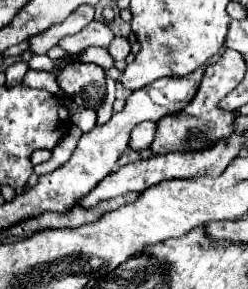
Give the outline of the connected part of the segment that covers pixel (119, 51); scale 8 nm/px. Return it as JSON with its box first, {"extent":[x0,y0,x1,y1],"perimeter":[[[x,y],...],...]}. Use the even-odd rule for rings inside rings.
{"extent":[109,35,131,61],"perimeter":[[[115,35],[115,39],[113,39],[111,45],[109,45],[109,53],[111,53],[111,57],[113,57],[115,61],[125,61],[125,57],[129,55],[129,51],[131,51],[131,43],[129,43],[129,39],[123,37],[123,35]]]}

